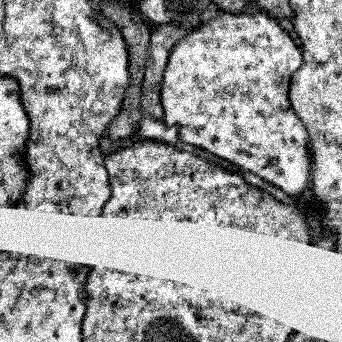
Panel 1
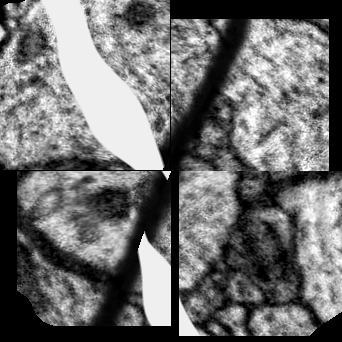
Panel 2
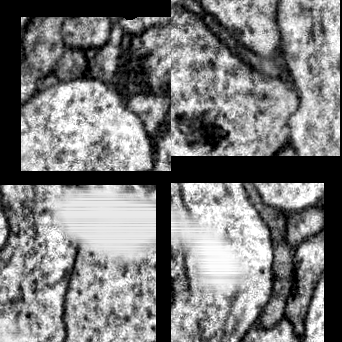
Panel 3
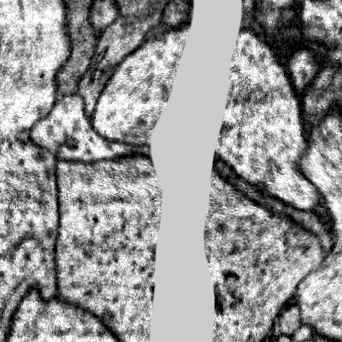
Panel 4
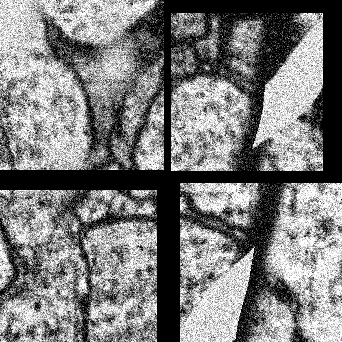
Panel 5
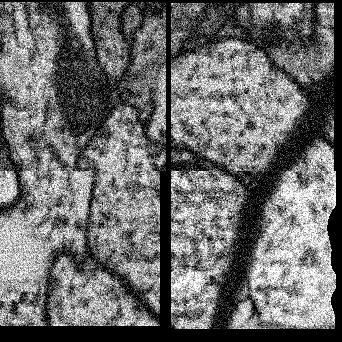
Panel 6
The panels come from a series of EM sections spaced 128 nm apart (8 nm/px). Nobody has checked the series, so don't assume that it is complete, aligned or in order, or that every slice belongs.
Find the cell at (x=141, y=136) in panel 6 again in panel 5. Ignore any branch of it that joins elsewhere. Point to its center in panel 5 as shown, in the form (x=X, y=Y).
(x=100, y=203)

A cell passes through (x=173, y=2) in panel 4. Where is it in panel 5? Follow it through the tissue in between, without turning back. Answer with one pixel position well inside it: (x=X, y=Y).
(x=182, y=59)

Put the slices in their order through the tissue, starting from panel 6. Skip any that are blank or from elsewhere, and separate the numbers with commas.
6, 4, 3, 5, 1, 2

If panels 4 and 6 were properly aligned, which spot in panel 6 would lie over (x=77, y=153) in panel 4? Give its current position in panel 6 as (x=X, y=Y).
(x=124, y=164)

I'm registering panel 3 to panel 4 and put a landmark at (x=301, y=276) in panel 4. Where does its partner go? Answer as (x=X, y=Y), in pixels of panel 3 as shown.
(x=281, y=121)

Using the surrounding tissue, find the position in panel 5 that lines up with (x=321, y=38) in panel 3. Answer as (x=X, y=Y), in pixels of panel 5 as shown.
(x=307, y=234)

